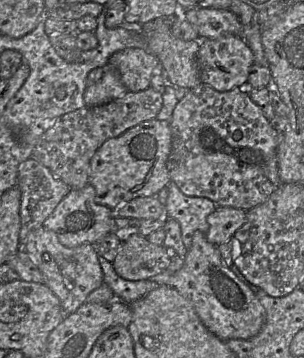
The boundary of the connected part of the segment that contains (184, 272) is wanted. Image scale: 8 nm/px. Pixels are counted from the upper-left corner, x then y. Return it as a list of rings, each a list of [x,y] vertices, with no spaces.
[[[201,231],[194,232],[191,247],[178,271],[167,269],[148,280],[176,289],[191,302],[205,327],[223,341],[252,338],[266,322],[266,311],[253,291],[225,265],[217,246],[208,242]]]

